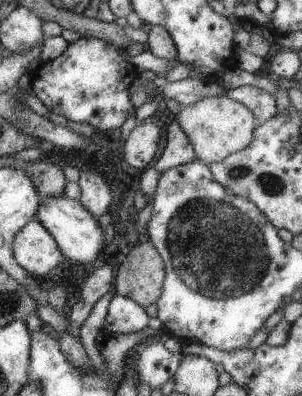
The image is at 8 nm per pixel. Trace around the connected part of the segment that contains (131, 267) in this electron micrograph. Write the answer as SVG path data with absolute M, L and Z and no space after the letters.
M151 241L131 250L117 270L115 292L147 307L162 295L166 270L164 260Z

